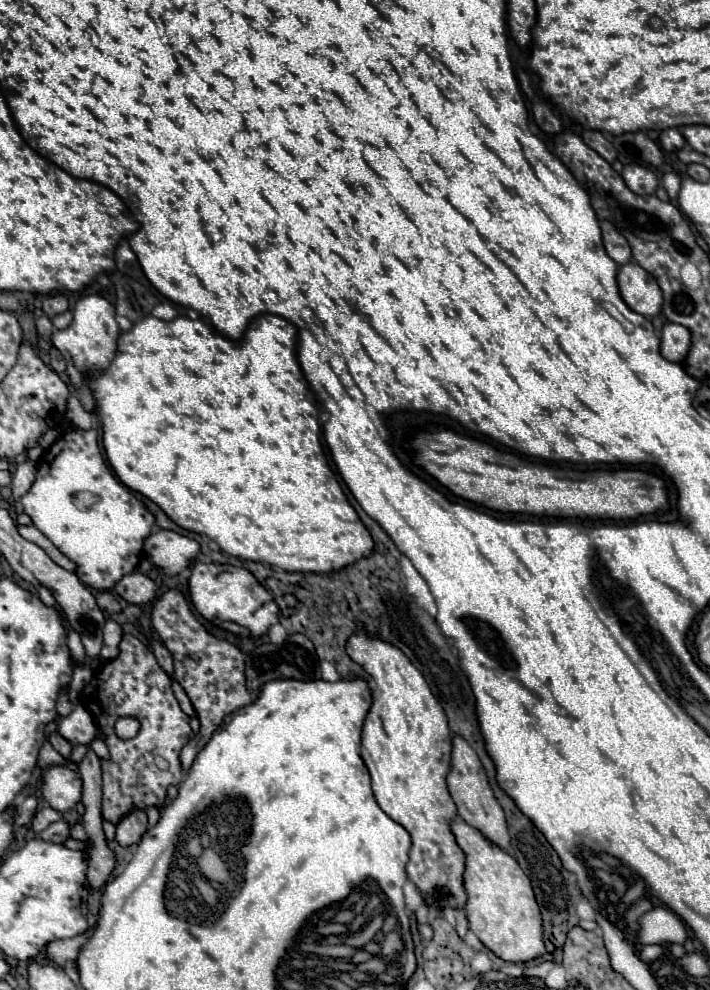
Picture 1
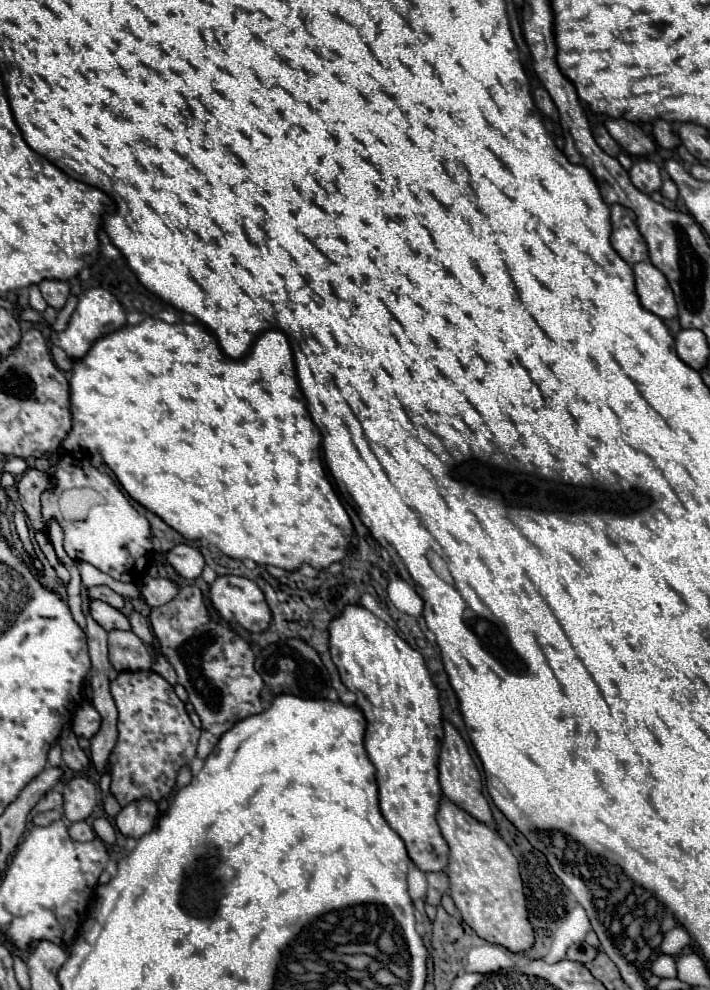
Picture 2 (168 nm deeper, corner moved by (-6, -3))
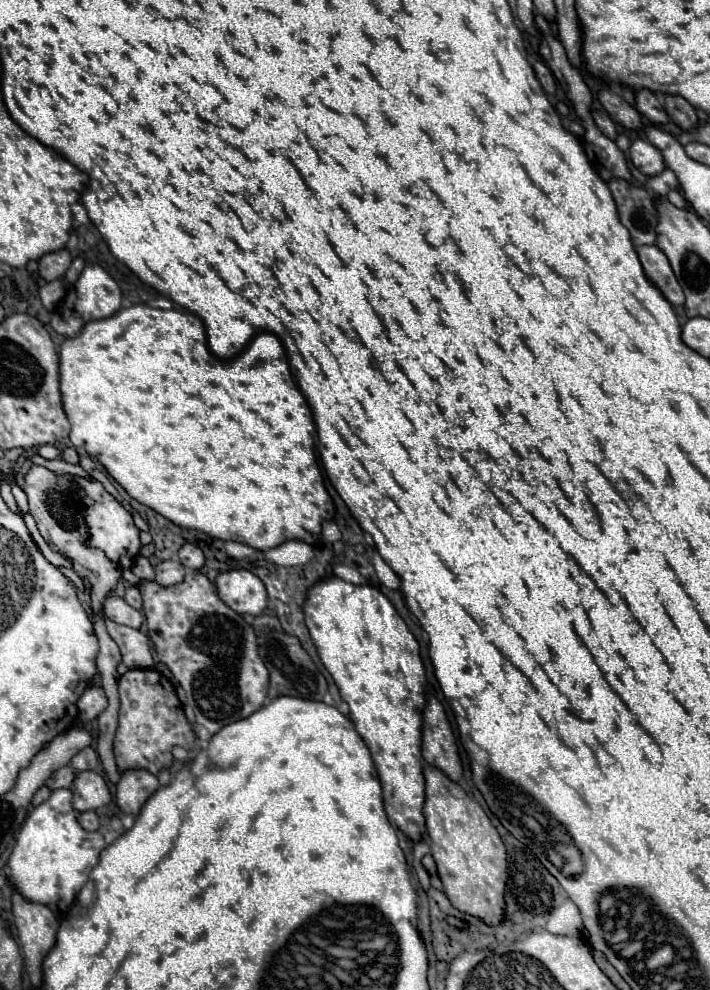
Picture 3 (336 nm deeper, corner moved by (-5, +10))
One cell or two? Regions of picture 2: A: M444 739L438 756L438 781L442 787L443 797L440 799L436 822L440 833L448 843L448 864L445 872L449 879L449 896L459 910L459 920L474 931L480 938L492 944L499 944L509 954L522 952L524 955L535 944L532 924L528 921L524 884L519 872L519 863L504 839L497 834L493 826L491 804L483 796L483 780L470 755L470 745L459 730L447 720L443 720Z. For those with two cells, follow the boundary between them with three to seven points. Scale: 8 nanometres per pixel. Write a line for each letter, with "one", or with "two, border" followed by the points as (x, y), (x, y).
A: two, border (443, 797), (456, 803), (475, 819), (492, 826)

